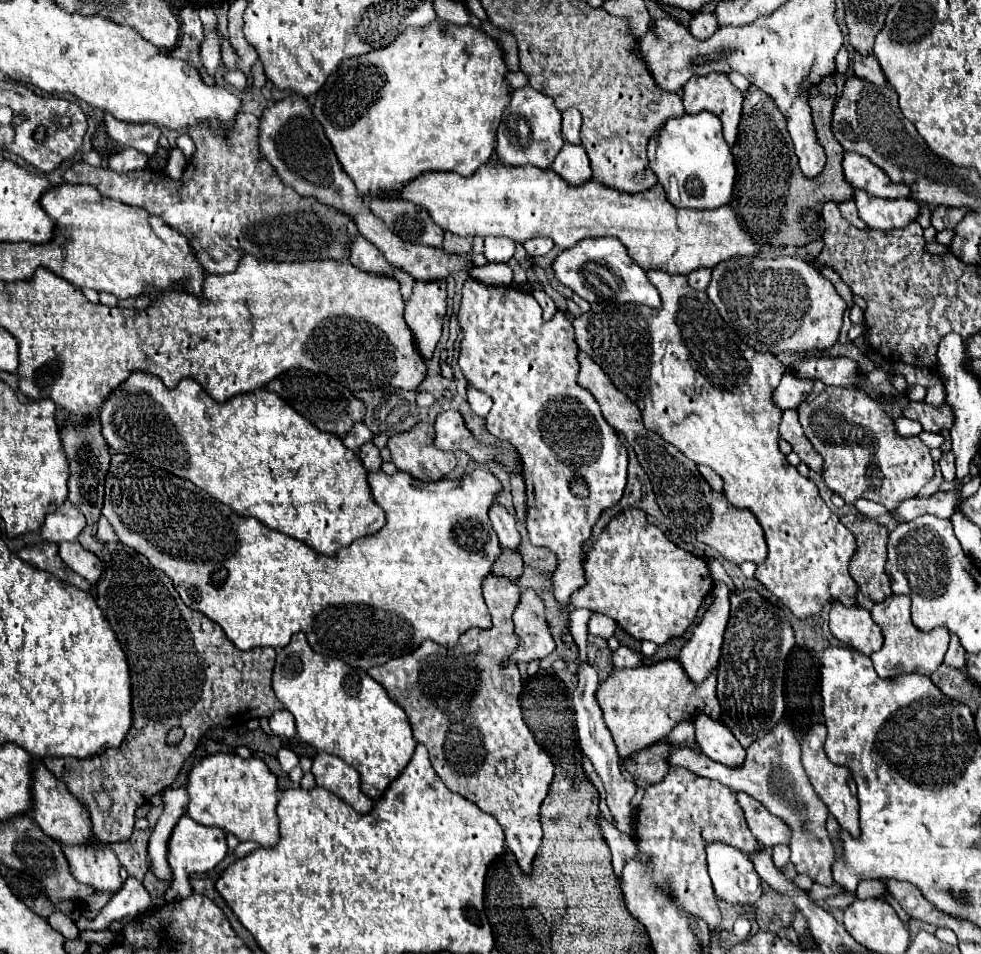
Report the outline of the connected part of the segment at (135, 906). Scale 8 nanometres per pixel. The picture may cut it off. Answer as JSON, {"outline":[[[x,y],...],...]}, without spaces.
{"outline":[[[128,878],[122,890],[114,894],[114,898],[100,910],[96,918],[90,920],[80,916],[76,926],[78,930],[104,930],[108,928],[110,922],[122,920],[124,916],[132,916],[132,918],[142,916],[148,910],[148,904],[150,904],[150,896],[144,890],[144,886],[136,878]]]}

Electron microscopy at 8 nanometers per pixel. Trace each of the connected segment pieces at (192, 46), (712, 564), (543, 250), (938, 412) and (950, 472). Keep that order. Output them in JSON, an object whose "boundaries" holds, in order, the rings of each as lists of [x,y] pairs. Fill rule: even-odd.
{"boundaries":[[[[182,34],[182,36],[178,38],[176,48],[170,52],[170,56],[172,56],[172,58],[182,58],[182,60],[188,60],[188,62],[194,62],[194,66],[196,66],[196,68],[200,70],[200,74],[204,76],[206,84],[216,84],[214,76],[210,76],[210,74],[206,72],[204,64],[202,64],[202,58],[200,58],[200,44],[198,44],[196,40],[192,40],[190,36]]],[[[710,561],[708,563],[708,567],[714,581],[723,581],[730,586],[730,590],[732,590],[732,592],[736,590],[736,588],[734,588],[734,584],[732,584],[732,580],[730,580],[730,577],[718,561]]],[[[534,238],[524,244],[524,248],[530,256],[544,256],[552,250],[552,246],[554,246],[554,242],[550,242],[550,238]]],[[[910,402],[904,410],[906,418],[918,420],[926,432],[940,434],[942,430],[952,430],[954,426],[954,410],[950,404],[928,404],[928,402]]],[[[952,452],[942,454],[940,470],[942,470],[942,476],[944,476],[946,482],[952,482],[952,480],[954,480],[954,454],[952,454]]]]}

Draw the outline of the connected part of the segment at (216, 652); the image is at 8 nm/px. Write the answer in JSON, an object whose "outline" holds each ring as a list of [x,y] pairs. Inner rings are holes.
{"outline":[[[84,418],[80,424],[66,422],[60,430],[60,440],[64,446],[64,452],[70,462],[70,478],[68,478],[68,500],[82,510],[86,516],[86,528],[78,536],[78,542],[94,552],[102,564],[102,576],[98,580],[98,606],[104,610],[110,626],[114,628],[126,658],[130,666],[132,676],[132,710],[134,710],[134,726],[130,728],[130,734],[126,736],[126,742],[118,748],[108,748],[100,756],[86,758],[86,760],[74,760],[74,758],[44,758],[44,766],[66,784],[70,794],[74,794],[88,810],[92,832],[98,840],[112,844],[112,842],[124,842],[130,838],[134,830],[134,812],[142,804],[146,804],[154,794],[164,792],[170,788],[170,784],[176,780],[184,760],[192,754],[198,740],[212,728],[218,726],[240,726],[252,718],[268,718],[270,714],[282,710],[282,702],[276,698],[270,678],[272,668],[276,662],[274,648],[252,648],[252,650],[238,650],[224,634],[222,626],[218,622],[210,620],[198,610],[188,608],[180,594],[176,592],[172,578],[154,568],[142,554],[136,550],[124,546],[124,544],[104,544],[96,538],[96,522],[102,516],[102,498],[104,498],[104,478],[110,466],[110,446],[106,438],[102,436],[102,424],[98,418]],[[180,726],[184,728],[186,736],[178,746],[166,744],[166,734],[170,728]],[[108,792],[112,796],[112,810],[100,812],[94,802],[94,794]]]}

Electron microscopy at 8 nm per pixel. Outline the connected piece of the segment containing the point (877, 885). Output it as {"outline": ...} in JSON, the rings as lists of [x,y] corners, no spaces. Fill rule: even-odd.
{"outline":[[[860,882],[856,894],[858,898],[884,898],[888,894],[888,888],[884,882]]]}

